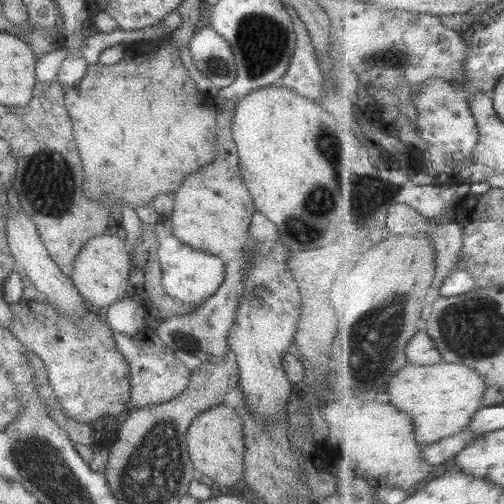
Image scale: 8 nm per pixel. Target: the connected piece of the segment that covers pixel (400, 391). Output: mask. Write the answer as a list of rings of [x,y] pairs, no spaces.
[[[435,364],[435,366],[411,366],[397,372],[391,382],[389,394],[393,406],[401,408],[413,418],[415,434],[423,446],[435,444],[437,440],[456,435],[467,430],[473,415],[481,409],[484,395],[489,392],[487,378],[481,372],[475,372],[463,364]]]

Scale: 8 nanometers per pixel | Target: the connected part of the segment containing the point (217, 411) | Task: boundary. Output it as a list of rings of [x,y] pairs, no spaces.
[[[217,405],[199,413],[187,427],[186,447],[195,473],[199,475],[201,472],[209,476],[219,488],[233,486],[243,478],[245,450],[243,426],[234,408]]]

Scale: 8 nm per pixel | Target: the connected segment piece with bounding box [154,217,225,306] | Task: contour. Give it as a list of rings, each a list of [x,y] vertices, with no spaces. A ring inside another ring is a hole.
[[[169,218],[154,224],[154,233],[157,237],[158,262],[161,268],[161,287],[174,300],[184,304],[201,305],[224,280],[225,265],[220,256],[213,256],[205,251],[191,248],[177,240],[172,233],[172,224]]]

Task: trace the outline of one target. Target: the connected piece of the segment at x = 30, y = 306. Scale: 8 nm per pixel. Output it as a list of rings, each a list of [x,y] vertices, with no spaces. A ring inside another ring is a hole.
[[[41,298],[36,300],[25,300],[20,299],[18,302],[11,303],[11,314],[12,322],[10,322],[10,327],[8,330],[10,334],[18,339],[25,345],[26,350],[31,350],[31,352],[35,353],[43,361],[43,367],[45,367],[45,371],[47,371],[47,379],[49,379],[49,387],[53,390],[53,395],[57,402],[59,402],[60,408],[65,412],[65,415],[70,419],[74,419],[79,423],[83,423],[86,425],[92,424],[94,425],[96,421],[101,421],[106,417],[115,417],[116,419],[121,418],[129,409],[129,400],[130,400],[130,388],[129,388],[129,365],[127,365],[127,361],[123,359],[123,355],[119,353],[119,351],[115,348],[115,341],[112,338],[112,331],[108,328],[106,324],[101,323],[98,320],[98,316],[95,311],[90,311],[87,314],[87,318],[77,319],[77,322],[73,322],[73,320],[67,320],[63,316],[59,316],[51,306],[48,305],[46,301]]]

